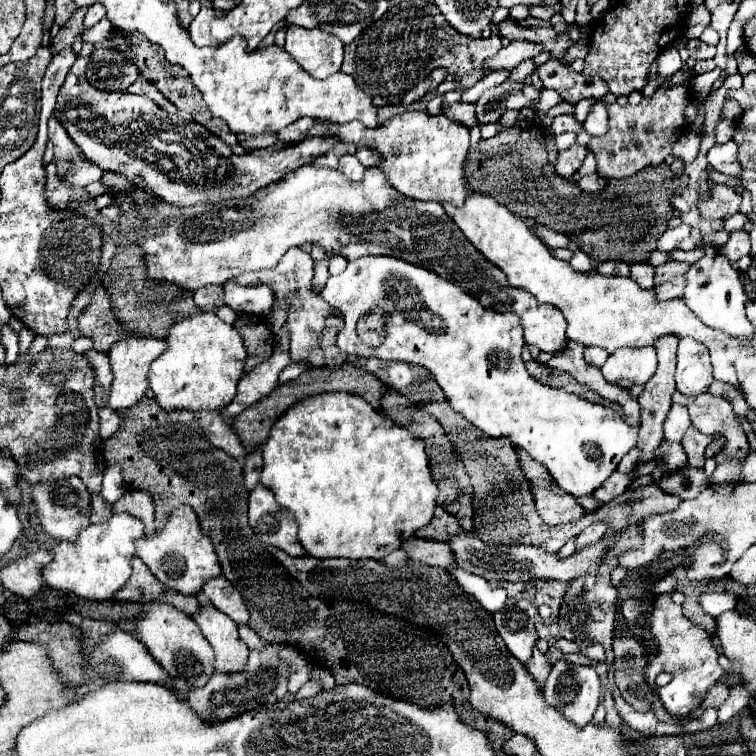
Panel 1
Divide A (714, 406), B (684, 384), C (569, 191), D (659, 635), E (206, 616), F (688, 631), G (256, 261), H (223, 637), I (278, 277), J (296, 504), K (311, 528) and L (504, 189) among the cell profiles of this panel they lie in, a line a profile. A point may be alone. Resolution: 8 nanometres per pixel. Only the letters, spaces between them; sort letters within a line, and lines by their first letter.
A
B
C L
D F
E H
G
I
J K

